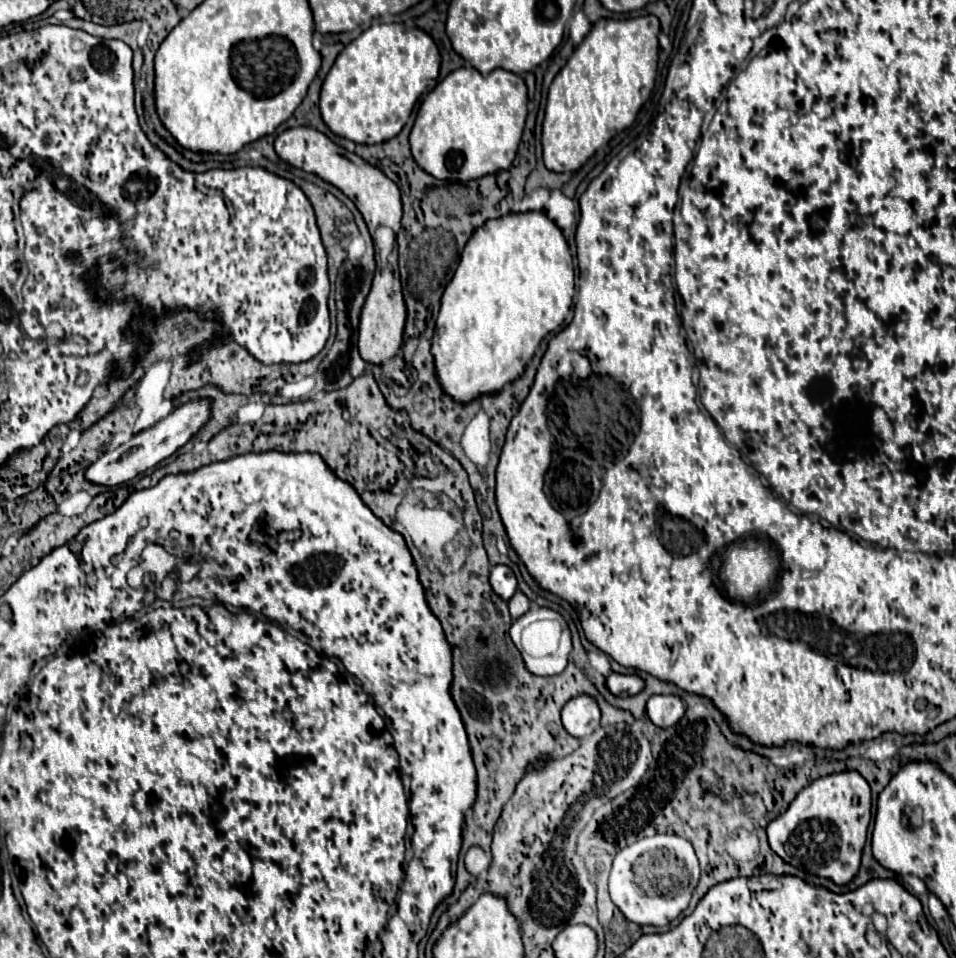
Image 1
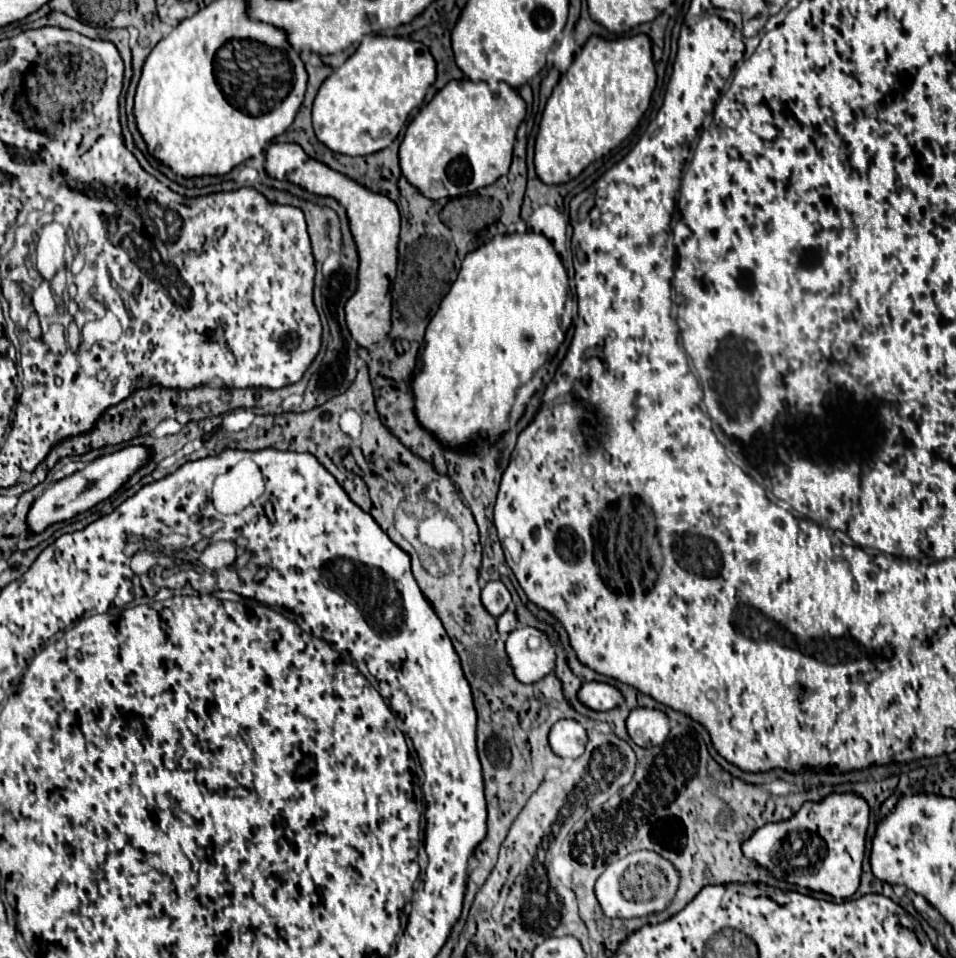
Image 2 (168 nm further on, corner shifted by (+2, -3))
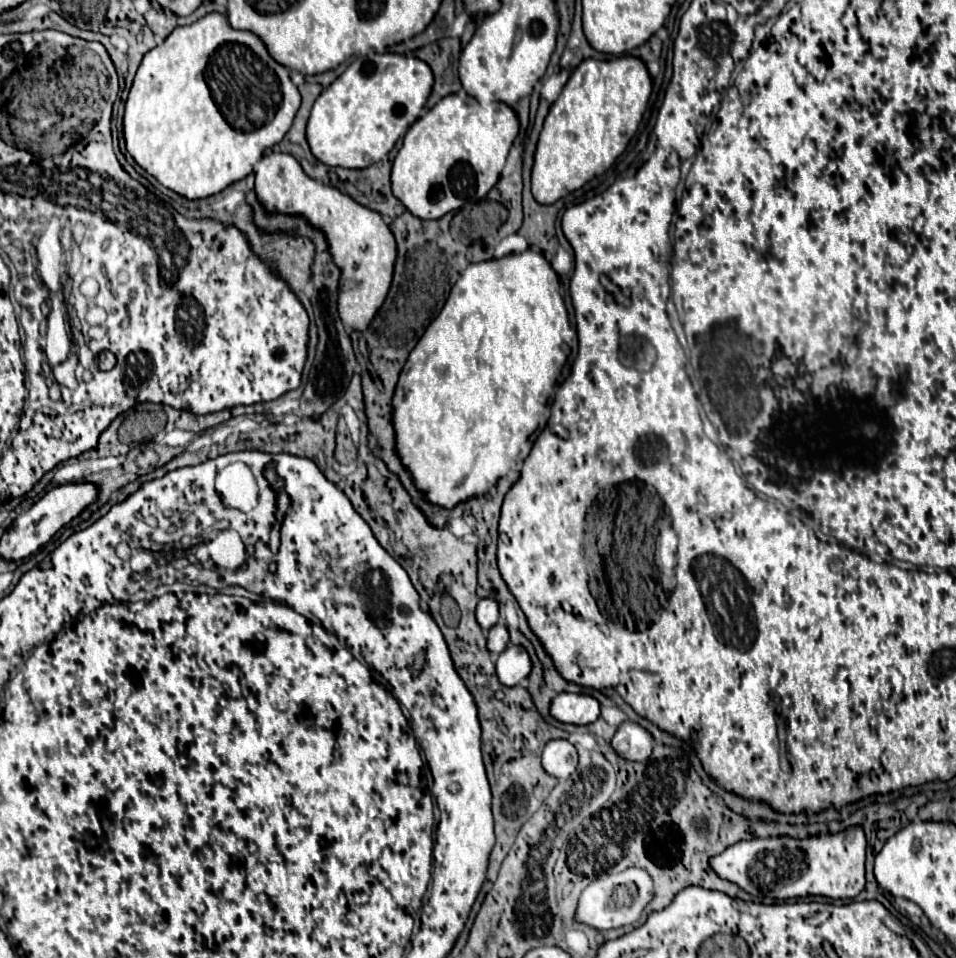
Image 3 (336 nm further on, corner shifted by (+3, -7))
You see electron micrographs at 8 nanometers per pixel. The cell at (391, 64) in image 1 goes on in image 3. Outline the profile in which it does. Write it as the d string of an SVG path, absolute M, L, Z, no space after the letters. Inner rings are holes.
M383 53L355 59L315 101L307 123L311 153L327 167L365 169L379 163L419 119L433 87L433 73L413 55Z

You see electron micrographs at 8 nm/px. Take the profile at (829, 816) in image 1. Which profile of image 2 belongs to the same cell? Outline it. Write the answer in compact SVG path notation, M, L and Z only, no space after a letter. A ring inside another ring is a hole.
M830 793L822 801L806 801L786 821L766 823L744 841L742 851L746 859L768 867L778 879L812 891L824 891L834 899L848 899L860 883L866 829L868 803L858 793Z

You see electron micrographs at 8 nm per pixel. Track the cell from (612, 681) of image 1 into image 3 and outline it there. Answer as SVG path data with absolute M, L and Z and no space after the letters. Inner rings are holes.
M559 693L549 705L551 717L569 725L589 725L599 717L599 701L591 695Z

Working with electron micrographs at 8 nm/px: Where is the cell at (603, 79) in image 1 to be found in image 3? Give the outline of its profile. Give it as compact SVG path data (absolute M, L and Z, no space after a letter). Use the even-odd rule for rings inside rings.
M631 55L609 61L585 59L571 73L543 123L531 172L535 201L553 205L593 177L603 175L635 135L649 95L651 77L641 59Z

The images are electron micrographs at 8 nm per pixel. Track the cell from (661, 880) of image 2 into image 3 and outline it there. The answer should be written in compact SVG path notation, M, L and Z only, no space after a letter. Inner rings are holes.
M629 867L617 875L599 877L589 887L585 887L577 903L575 921L589 925L593 929L599 929L599 931L631 925L639 919L641 911L651 899L653 899L653 883L651 883L649 873L637 867Z

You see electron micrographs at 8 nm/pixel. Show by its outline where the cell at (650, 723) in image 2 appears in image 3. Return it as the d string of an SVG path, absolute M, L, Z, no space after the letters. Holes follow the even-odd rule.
M623 723L611 739L613 751L627 761L647 761L653 749L653 737L637 723Z

